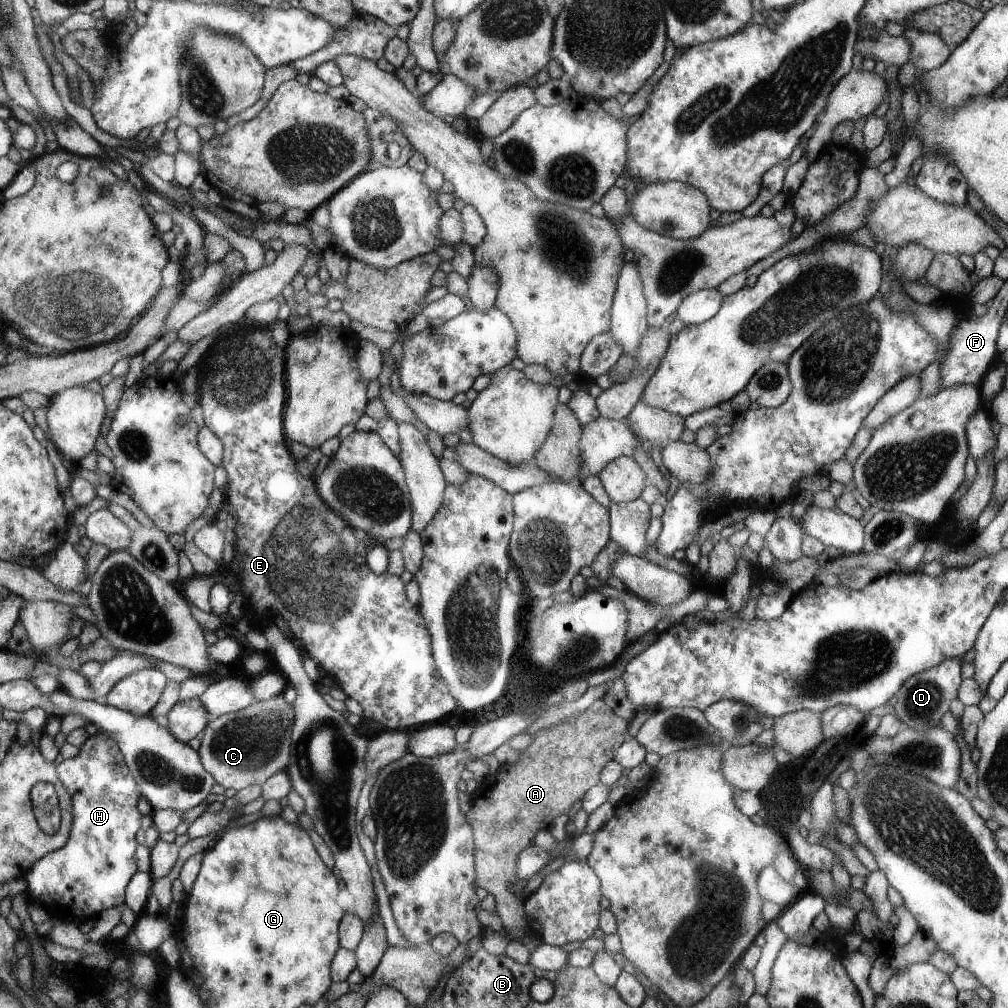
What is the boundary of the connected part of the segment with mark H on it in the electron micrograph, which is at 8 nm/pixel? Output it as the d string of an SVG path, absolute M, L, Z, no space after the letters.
M97 732L80 752L59 764L59 778L74 802L70 840L55 853L40 858L25 874L26 894L62 923L96 920L102 910L122 906L124 890L136 874L136 832L142 827L138 811L139 782L131 773L119 744Z

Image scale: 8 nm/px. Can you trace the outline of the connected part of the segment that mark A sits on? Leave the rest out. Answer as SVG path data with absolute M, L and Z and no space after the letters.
M598 699L591 704L582 715L571 723L562 723L539 730L533 736L532 744L521 751L522 756L517 763L504 763L489 775L485 783L472 794L471 808L468 818L475 828L475 846L477 862L477 886L485 888L490 895L495 896L498 916L501 918L503 930L506 930L514 940L523 939L531 932L522 902L512 894L512 884L517 882L517 861L519 854L527 849L539 830L549 829L556 816L570 816L573 806L582 801L584 796L595 785L600 783L601 774L606 766L615 758L616 750L628 739L628 722L616 716L604 700Z

